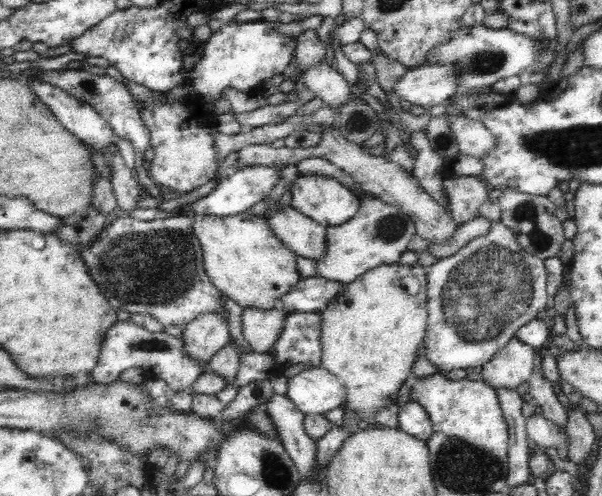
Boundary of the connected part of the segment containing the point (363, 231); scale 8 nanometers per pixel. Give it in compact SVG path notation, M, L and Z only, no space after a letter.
M365 193L353 218L326 230L325 253L313 260L316 263L315 276L347 285L377 266L399 262L399 258L408 250L409 240L415 234L416 226L411 217L404 216L395 205L389 205L379 200L379 197Z

